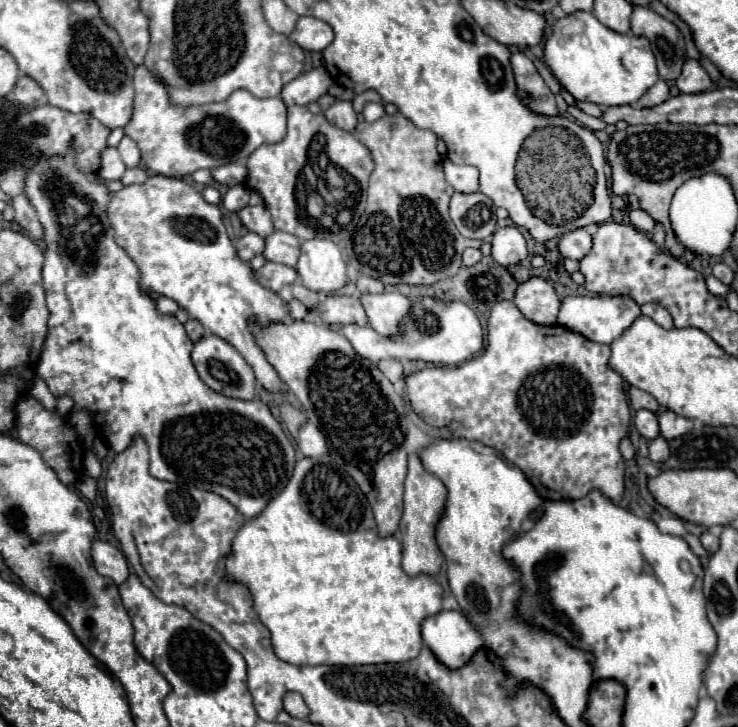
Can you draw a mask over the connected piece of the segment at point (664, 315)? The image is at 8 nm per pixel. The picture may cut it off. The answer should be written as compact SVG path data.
M648 302L642 306L642 314L644 316L650 316L656 324L660 324L662 328L674 328L674 322L672 322L672 316L670 312L660 304L660 302Z

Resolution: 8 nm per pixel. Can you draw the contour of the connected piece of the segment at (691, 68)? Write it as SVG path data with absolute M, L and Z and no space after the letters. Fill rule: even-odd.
M686 60L680 78L676 80L676 86L682 94L696 94L696 92L706 92L712 90L712 80L708 72L696 62L696 60Z

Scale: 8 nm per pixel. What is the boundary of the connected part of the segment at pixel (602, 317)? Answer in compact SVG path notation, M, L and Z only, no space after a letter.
M566 296L562 298L556 322L584 338L600 344L610 344L618 338L636 318L640 316L640 306L628 296Z

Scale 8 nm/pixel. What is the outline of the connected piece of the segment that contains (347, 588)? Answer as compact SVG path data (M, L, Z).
M320 456L320 458L298 460L296 466L294 466L294 474L288 480L286 488L278 496L274 496L268 502L268 506L256 518L248 520L240 528L238 536L232 542L232 552L226 558L226 572L228 572L228 580L232 580L236 584L244 584L248 588L248 592L252 596L252 602L254 602L254 610L256 610L260 622L270 630L272 648L274 648L274 652L280 660L284 660L288 664L296 664L296 666L318 666L318 664L358 666L358 664L406 662L410 658L416 658L420 648L422 648L420 622L426 616L432 616L432 614L442 610L442 588L440 588L440 584L430 576L408 578L406 572L400 566L400 560L402 560L400 542L396 538L380 538L378 536L372 510L370 510L364 494L356 486L356 482L352 480L352 476L348 476L348 472L344 472L342 468L334 466L334 460L330 456Z

